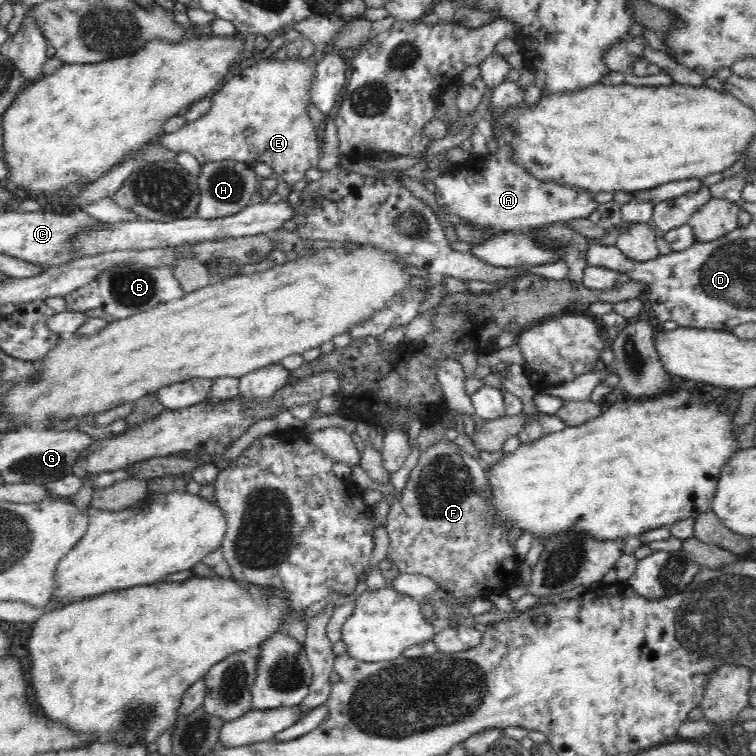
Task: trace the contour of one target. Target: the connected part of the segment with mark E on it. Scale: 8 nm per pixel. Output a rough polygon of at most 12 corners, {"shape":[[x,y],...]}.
{"shape":[[272,57],[155,144],[201,165],[265,162],[288,185],[321,156],[318,63]]}

